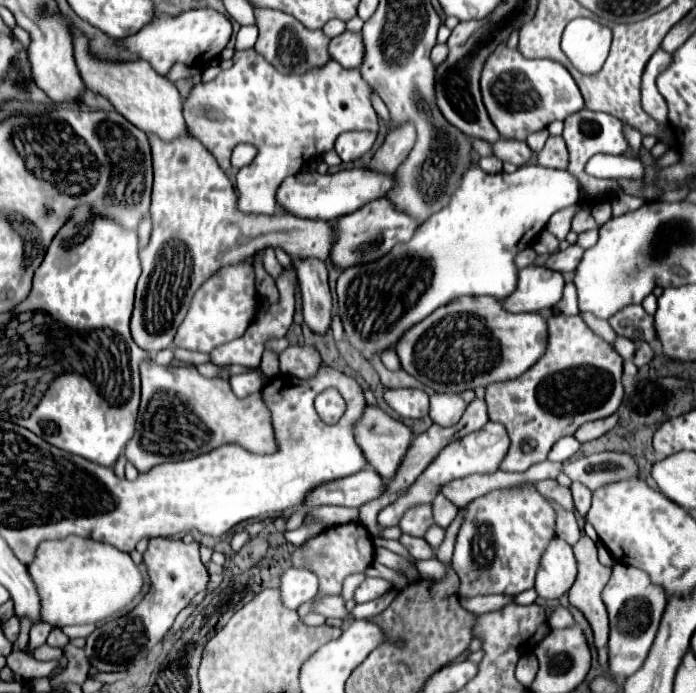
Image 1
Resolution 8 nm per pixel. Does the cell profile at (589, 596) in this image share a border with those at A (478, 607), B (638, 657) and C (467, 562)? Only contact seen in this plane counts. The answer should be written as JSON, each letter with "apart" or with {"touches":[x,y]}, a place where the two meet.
{"A":"apart","B":{"touches":[606,584]},"C":"apart"}

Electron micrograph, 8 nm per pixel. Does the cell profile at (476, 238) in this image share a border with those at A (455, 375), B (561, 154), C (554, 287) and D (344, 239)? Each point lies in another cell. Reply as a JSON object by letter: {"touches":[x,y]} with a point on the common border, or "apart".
{"A":{"touches":[427,317]},"B":{"touches":[548,167]},"C":{"touches":[515,287]},"D":{"touches":[384,254]}}

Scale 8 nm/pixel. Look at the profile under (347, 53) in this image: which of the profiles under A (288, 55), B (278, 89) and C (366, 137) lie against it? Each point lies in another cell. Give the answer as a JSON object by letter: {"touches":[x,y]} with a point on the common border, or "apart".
{"A":{"touches":[328,49]},"B":{"touches":[344,66]},"C":"apart"}

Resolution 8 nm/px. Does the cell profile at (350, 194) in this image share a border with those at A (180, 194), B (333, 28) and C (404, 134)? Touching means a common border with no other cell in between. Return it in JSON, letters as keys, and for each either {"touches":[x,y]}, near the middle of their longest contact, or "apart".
{"A":{"touches":[309,218]},"B":"apart","C":{"touches":[380,170]}}

